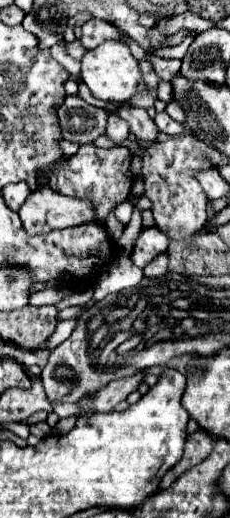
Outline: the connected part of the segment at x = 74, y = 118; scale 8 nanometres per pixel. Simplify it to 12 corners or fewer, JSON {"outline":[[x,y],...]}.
{"outline":[[79,95],[59,111],[63,139],[79,145],[103,135],[107,113]]}

